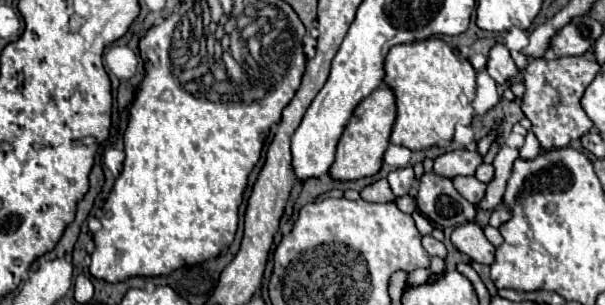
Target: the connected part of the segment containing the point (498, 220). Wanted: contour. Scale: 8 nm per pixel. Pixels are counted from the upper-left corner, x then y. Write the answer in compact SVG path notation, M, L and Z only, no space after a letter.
M497 206L495 210L493 210L493 214L491 214L491 220L489 220L489 224L491 226L495 226L495 228L499 228L503 222L507 222L511 218L511 212L505 208L505 206Z

